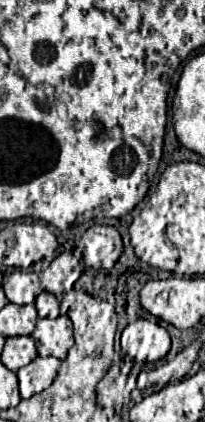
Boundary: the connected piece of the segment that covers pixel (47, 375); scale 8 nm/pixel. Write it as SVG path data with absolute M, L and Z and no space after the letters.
M38 356L28 366L20 368L16 372L18 382L20 382L20 396L26 400L26 398L46 390L54 382L58 366L60 366L58 358L52 358L52 356L42 358L42 356Z

